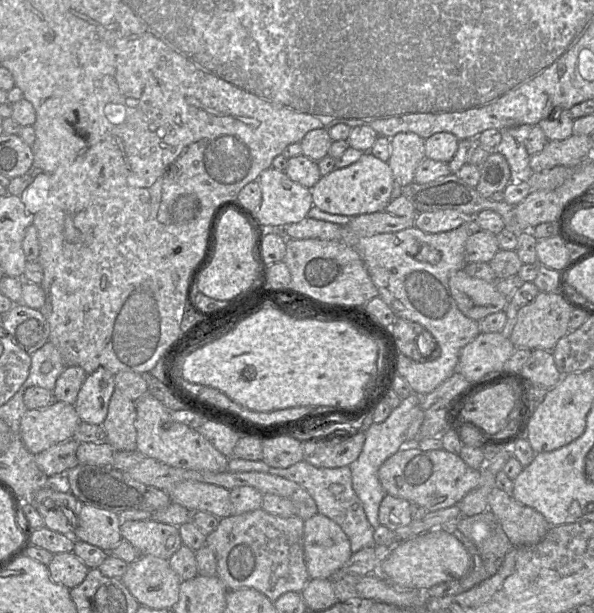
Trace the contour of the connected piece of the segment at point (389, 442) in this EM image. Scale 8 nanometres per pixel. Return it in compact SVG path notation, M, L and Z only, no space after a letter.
M412 393L403 399L400 405L392 409L390 415L381 423L372 423L365 431L366 440L358 458L349 467L352 474L353 489L363 503L366 516L374 528L380 525L379 507L387 494L379 478L378 471L383 462L397 451L417 441L418 431L424 420L424 411L420 407L420 396Z

